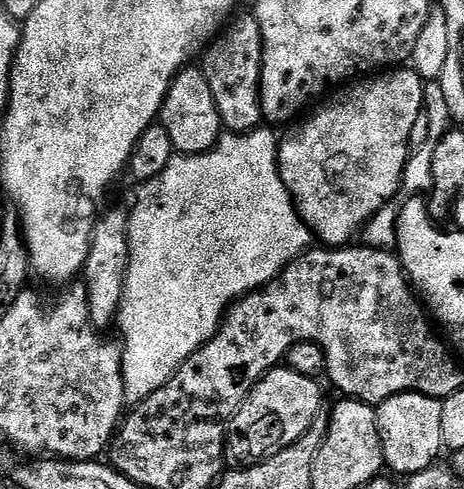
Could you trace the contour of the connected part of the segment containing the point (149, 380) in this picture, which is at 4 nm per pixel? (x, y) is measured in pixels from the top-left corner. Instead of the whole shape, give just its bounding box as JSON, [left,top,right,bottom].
[117,129,312,405]

